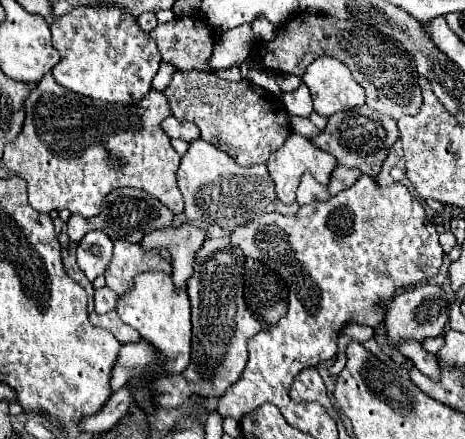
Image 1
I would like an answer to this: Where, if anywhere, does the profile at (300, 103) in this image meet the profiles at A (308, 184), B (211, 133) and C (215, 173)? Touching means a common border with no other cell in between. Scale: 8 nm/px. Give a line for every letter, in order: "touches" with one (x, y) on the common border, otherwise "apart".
A: apart
B: touches (284, 106)
C: apart

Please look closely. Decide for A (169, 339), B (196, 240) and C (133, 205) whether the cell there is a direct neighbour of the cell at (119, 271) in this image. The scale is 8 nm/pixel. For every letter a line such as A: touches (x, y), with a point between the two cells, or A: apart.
A: touches (141, 273)
B: touches (146, 251)
C: touches (127, 240)

